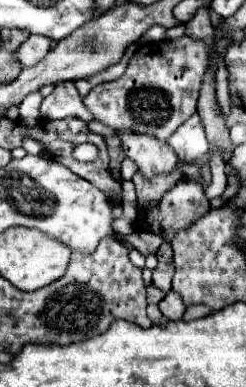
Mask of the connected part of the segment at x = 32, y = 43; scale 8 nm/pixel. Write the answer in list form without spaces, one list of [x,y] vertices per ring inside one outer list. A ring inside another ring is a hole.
[[[30,36],[16,52],[18,56],[18,62],[22,68],[28,68],[28,66],[34,66],[36,62],[40,62],[46,52],[50,50],[52,42],[50,40],[44,40],[44,36]]]

